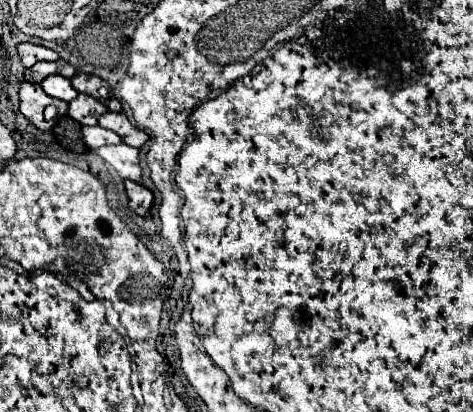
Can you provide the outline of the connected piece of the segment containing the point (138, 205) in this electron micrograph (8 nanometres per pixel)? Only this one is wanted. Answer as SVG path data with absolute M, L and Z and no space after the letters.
M125 181L125 189L127 189L127 197L129 197L129 207L137 215L145 217L153 205L153 193L147 187L143 187L141 183L133 183L133 181Z

